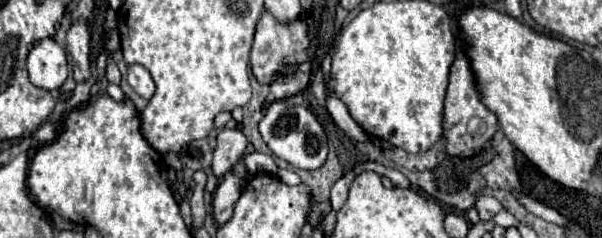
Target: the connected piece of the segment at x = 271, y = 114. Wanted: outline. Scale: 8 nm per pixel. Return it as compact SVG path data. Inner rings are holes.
M274 101L266 107L264 117L258 123L258 131L270 151L298 169L318 169L326 161L328 155L328 137L312 115L310 109L304 105L288 105L286 101Z

